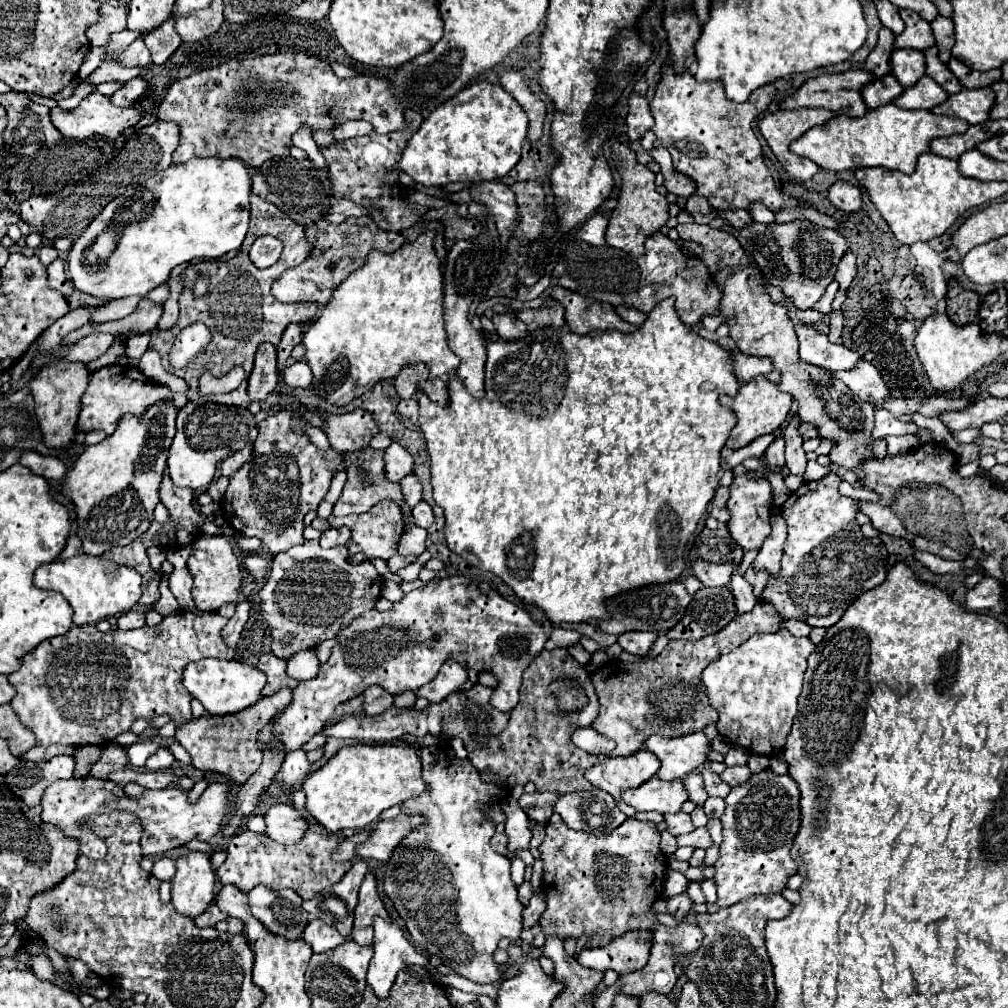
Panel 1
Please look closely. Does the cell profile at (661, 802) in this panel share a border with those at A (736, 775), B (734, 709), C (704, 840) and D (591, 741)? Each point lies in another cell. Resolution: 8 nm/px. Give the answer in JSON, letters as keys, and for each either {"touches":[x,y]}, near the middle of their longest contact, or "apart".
{"A":"apart","B":"apart","C":"apart","D":"apart"}

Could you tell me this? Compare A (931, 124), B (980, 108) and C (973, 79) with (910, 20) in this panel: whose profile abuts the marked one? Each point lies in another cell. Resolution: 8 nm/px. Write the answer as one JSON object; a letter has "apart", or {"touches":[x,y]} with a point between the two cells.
{"A":"apart","B":"apart","C":"apart"}

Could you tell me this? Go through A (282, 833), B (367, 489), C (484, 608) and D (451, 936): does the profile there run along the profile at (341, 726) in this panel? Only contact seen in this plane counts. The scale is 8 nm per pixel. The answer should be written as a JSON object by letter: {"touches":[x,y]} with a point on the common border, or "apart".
{"A":"apart","B":"apart","C":{"touches":[519,689]},"D":{"touches":[475,767]}}

